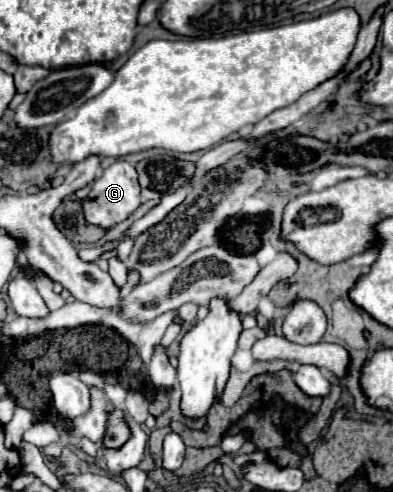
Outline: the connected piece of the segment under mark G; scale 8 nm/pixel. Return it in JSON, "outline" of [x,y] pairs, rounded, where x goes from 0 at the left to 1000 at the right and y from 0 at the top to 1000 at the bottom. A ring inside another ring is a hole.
{"outline":[[[293,325],[237,370],[226,394],[216,402],[206,402],[206,419],[216,431],[216,447],[247,463],[262,463],[262,467],[277,467],[282,459],[323,447],[359,419],[359,382],[349,370],[344,337],[318,325]]]}

